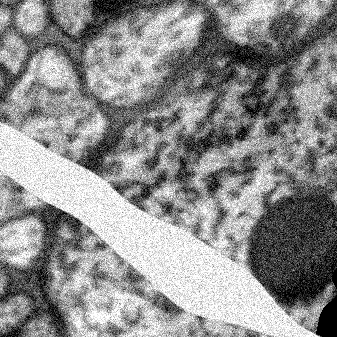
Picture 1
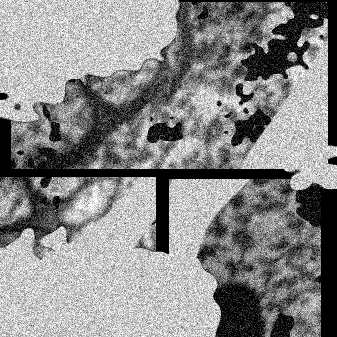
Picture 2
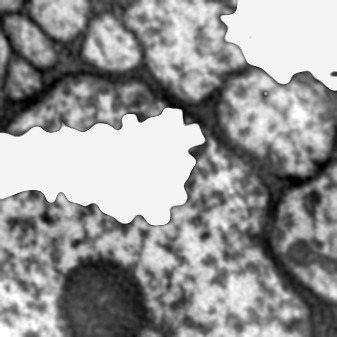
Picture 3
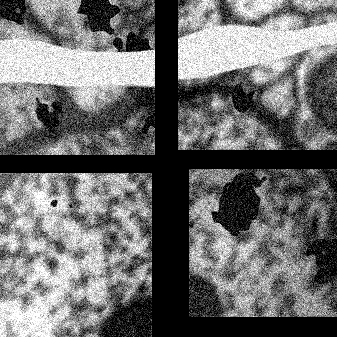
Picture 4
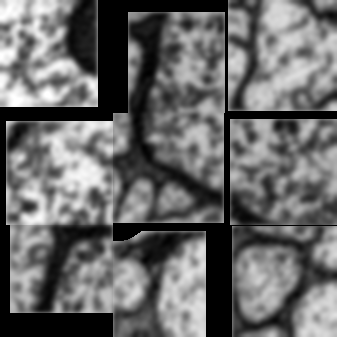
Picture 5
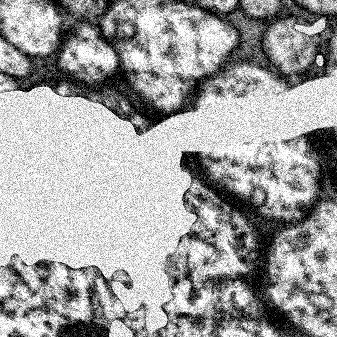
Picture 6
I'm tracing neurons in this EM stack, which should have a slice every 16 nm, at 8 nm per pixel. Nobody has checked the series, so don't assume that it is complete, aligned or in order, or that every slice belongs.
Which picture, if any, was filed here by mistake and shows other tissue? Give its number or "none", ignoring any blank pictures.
none

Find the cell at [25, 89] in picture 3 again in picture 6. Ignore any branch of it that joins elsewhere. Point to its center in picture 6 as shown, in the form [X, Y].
[1, 87]

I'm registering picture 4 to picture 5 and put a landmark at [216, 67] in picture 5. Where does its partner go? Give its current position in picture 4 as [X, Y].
[120, 204]

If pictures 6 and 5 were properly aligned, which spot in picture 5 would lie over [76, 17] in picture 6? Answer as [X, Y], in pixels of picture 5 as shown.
[306, 269]

